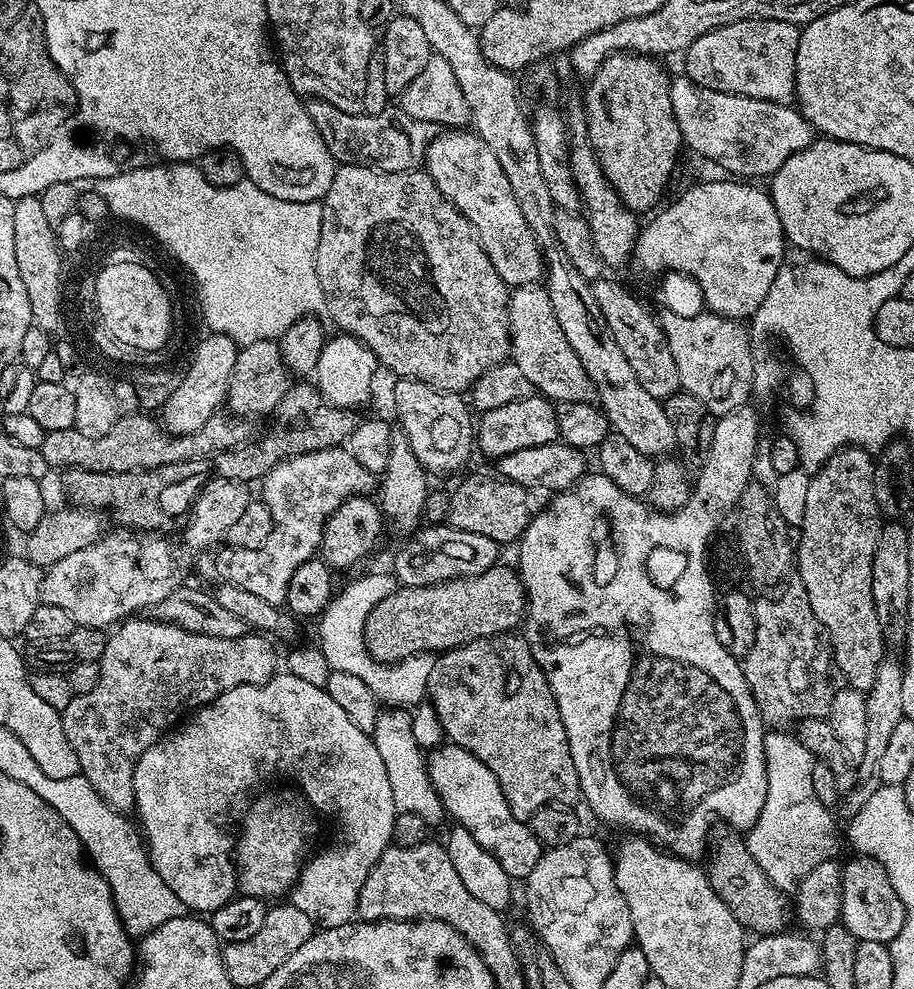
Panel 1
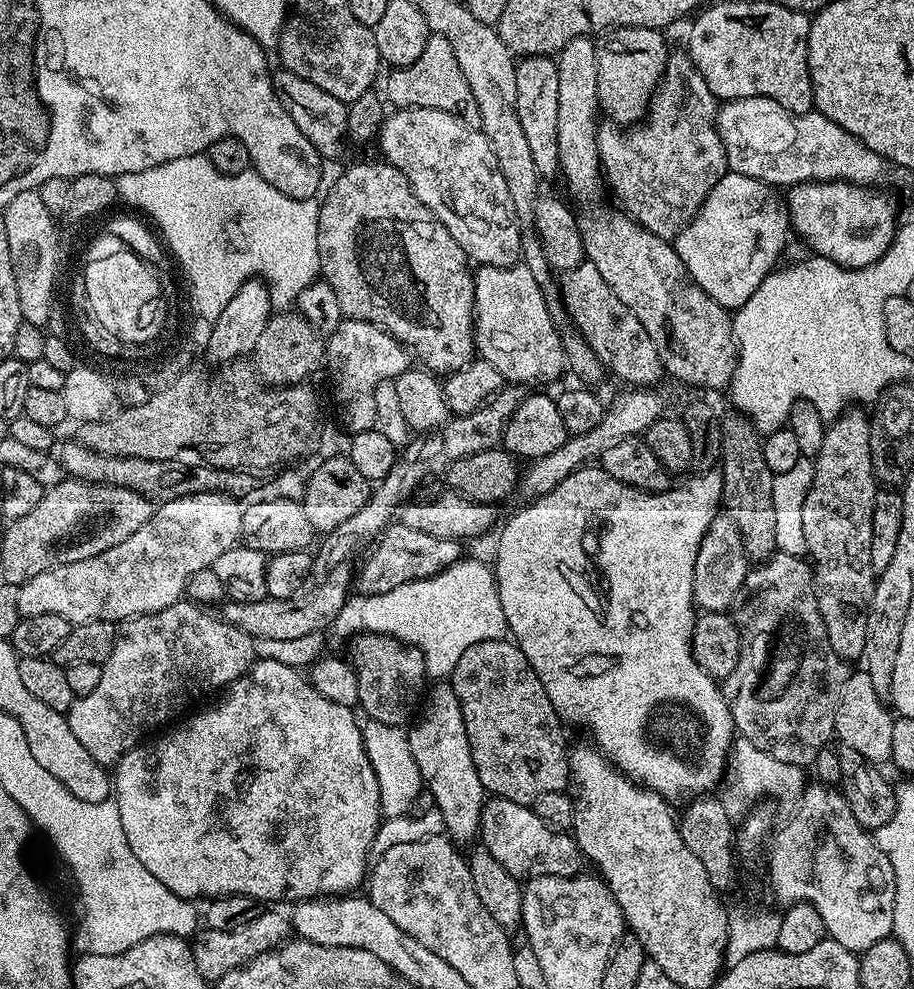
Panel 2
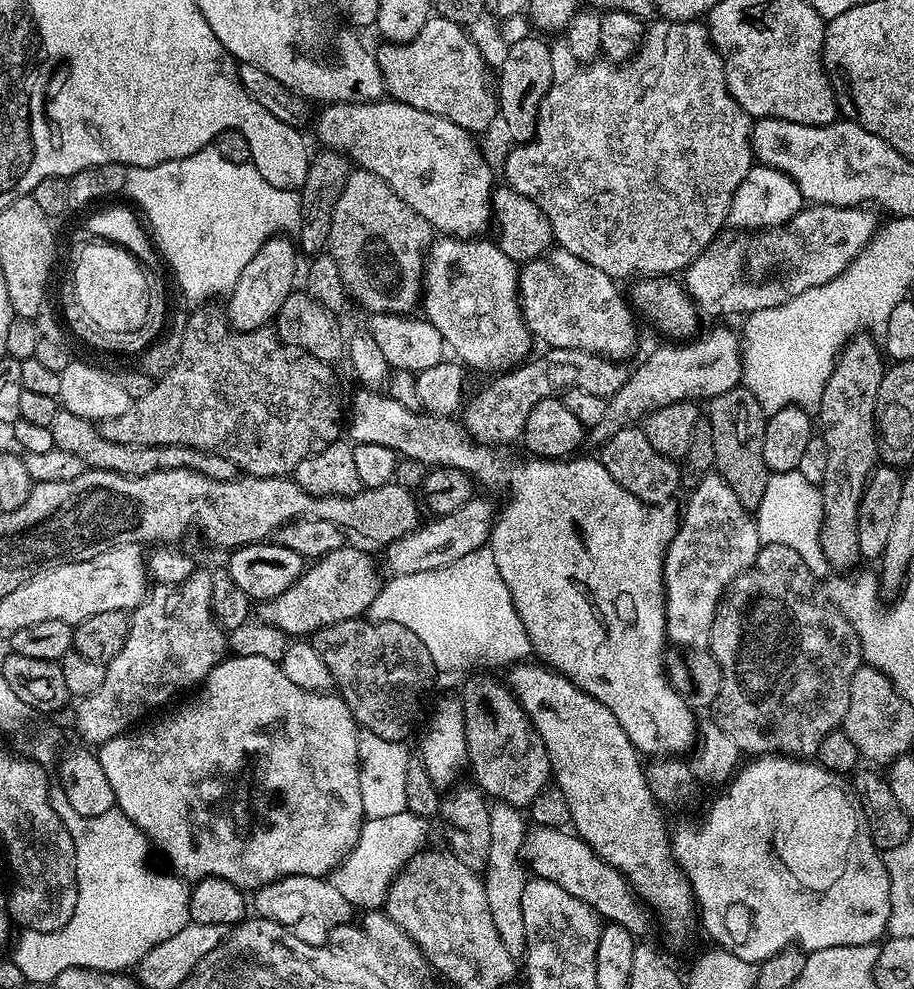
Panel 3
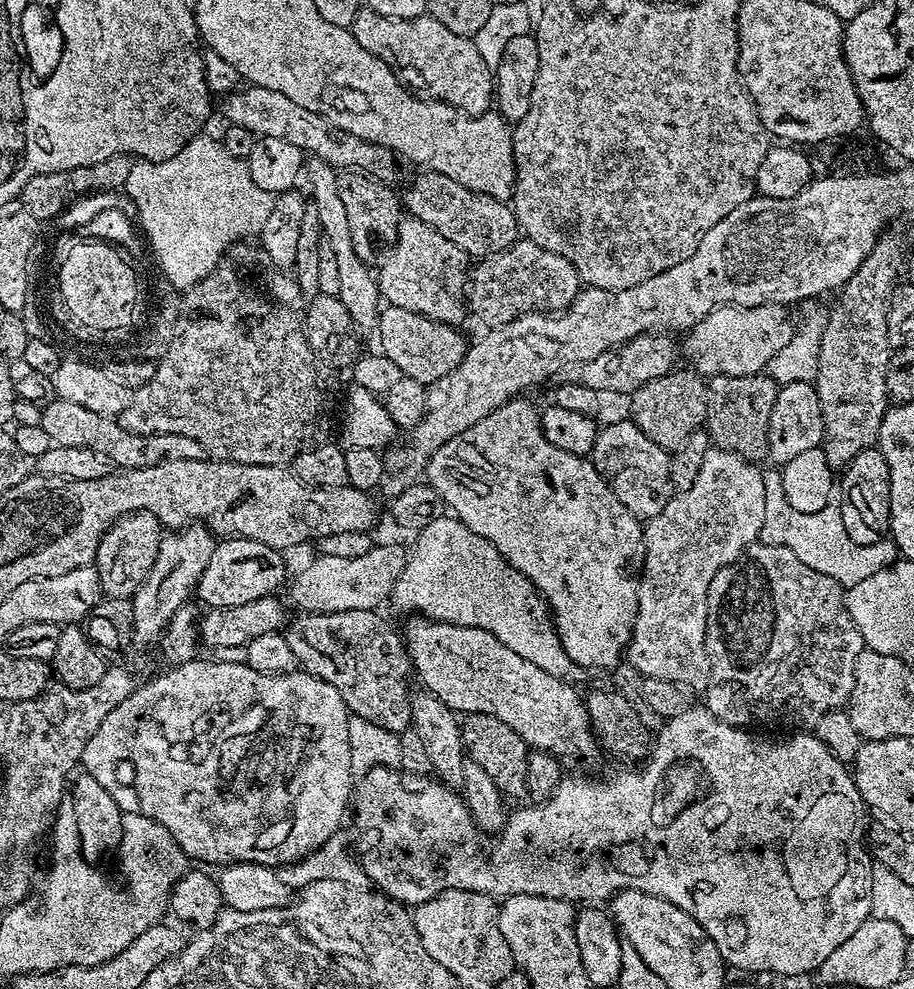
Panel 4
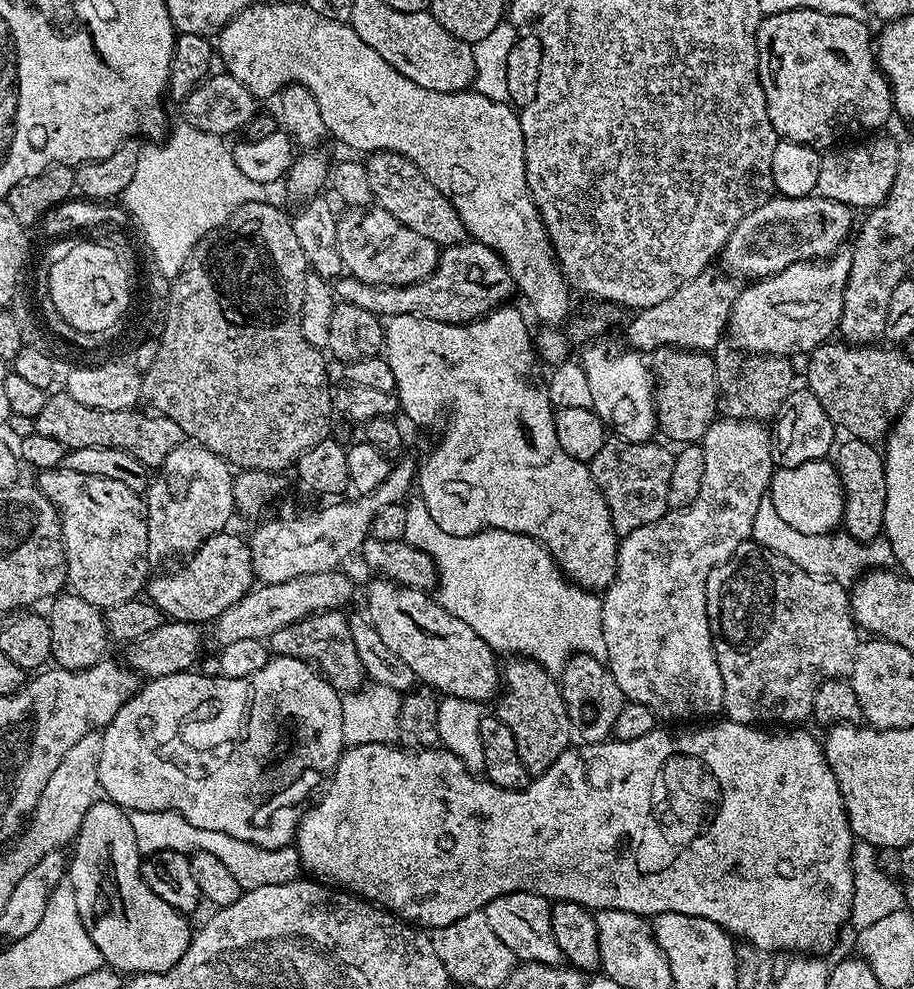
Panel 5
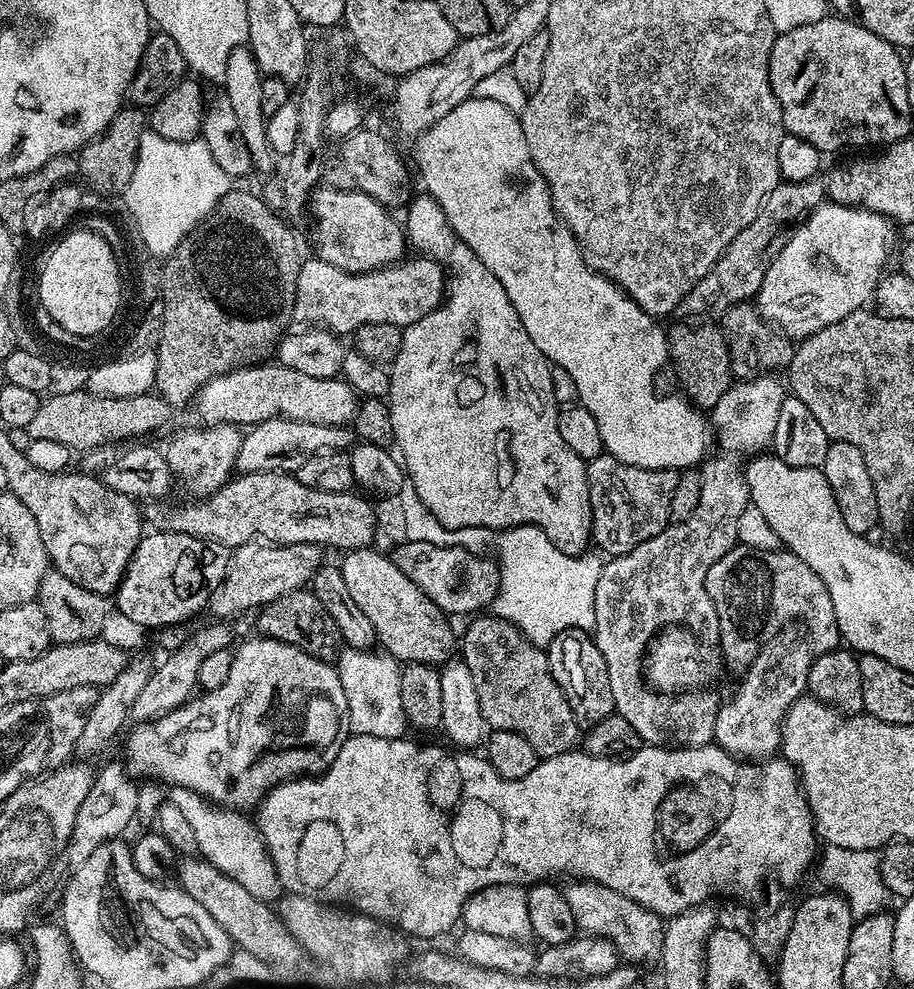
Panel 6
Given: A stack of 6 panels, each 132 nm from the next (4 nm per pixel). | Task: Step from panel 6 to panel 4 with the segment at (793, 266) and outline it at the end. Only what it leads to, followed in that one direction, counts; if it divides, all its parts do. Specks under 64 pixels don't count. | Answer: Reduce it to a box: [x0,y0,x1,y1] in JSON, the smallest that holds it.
[682,304,794,378]

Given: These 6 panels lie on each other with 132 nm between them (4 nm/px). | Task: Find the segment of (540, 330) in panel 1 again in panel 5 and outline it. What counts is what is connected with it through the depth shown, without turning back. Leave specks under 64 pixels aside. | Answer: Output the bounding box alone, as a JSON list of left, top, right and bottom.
[337,206,441,288]

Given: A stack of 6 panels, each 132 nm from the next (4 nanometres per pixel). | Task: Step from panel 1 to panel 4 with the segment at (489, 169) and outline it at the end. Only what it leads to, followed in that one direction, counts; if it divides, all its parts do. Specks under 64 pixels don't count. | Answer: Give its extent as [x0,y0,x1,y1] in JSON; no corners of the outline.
[223,86,397,182]

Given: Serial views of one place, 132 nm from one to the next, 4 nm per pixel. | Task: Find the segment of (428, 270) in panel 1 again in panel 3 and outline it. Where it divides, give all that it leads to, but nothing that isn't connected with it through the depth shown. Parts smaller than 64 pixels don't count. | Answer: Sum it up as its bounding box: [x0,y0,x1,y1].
[327,168,434,316]

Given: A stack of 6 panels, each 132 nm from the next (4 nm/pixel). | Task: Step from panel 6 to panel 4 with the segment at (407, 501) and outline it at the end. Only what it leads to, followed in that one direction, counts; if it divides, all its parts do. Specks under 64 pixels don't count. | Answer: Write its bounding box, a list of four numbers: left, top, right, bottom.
[390,514,574,680]

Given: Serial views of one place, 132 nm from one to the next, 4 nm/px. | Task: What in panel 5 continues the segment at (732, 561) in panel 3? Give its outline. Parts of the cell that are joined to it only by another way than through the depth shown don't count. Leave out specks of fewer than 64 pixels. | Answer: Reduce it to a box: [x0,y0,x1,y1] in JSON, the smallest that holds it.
[600,418,774,722]

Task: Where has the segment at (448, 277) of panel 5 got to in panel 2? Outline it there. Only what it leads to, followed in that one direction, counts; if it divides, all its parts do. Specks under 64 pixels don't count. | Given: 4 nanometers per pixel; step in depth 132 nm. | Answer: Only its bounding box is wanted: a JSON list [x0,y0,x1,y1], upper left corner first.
[558,262,665,388]

